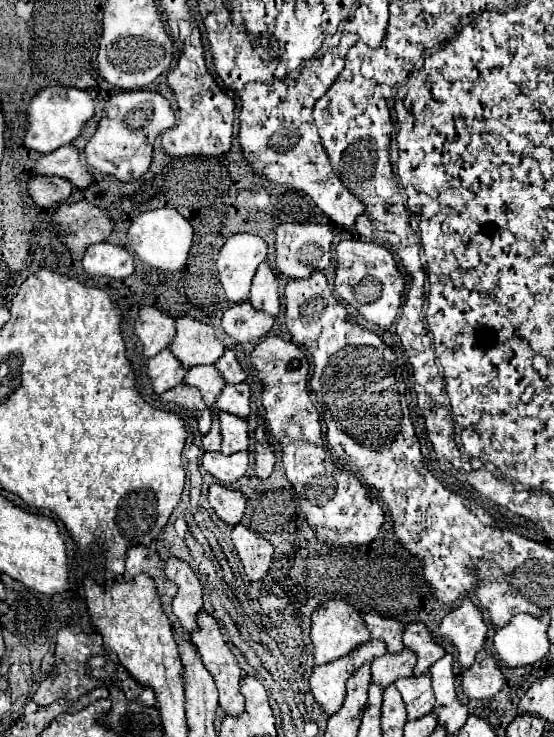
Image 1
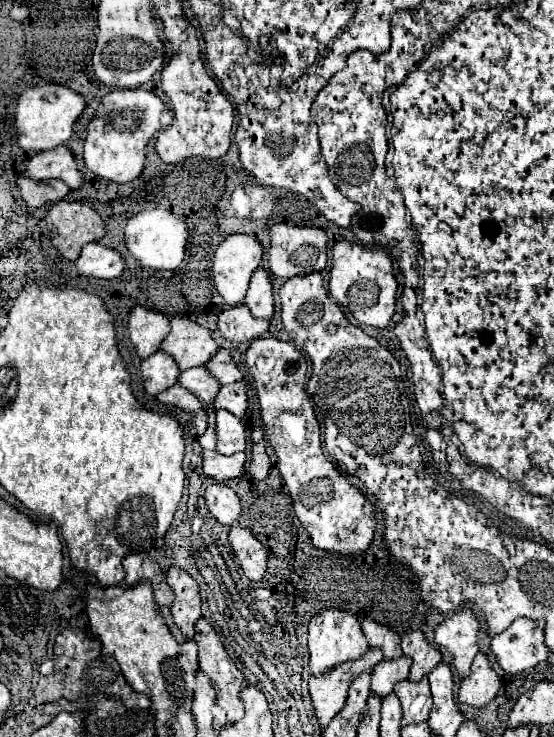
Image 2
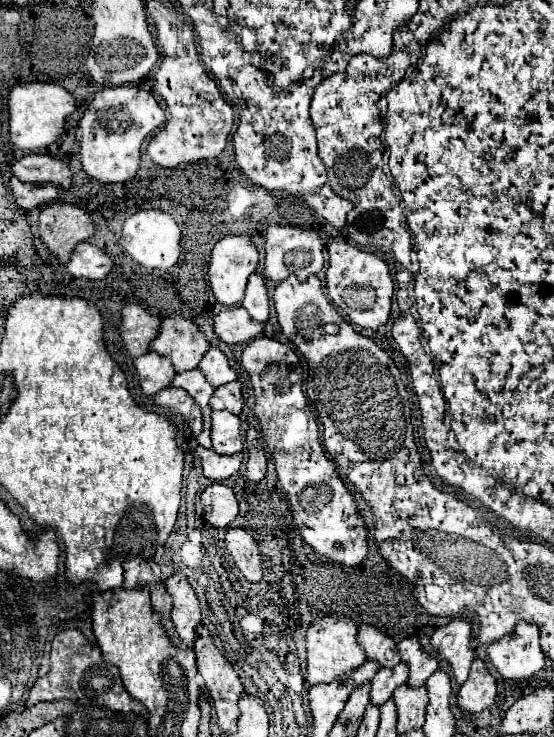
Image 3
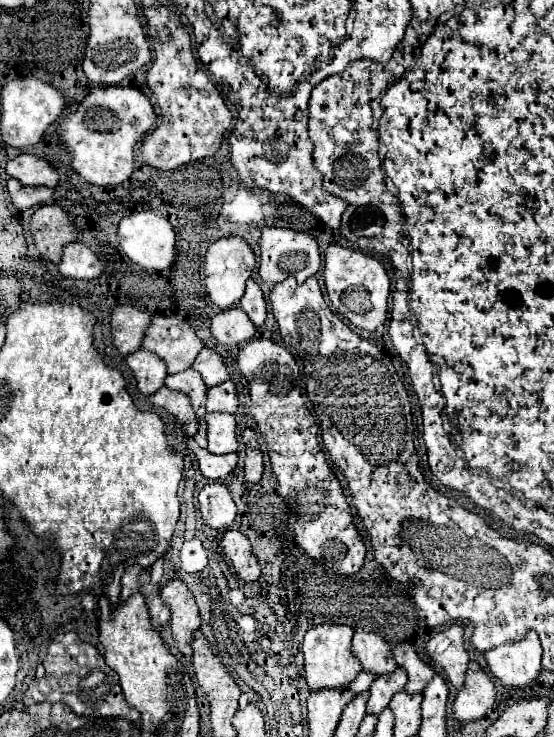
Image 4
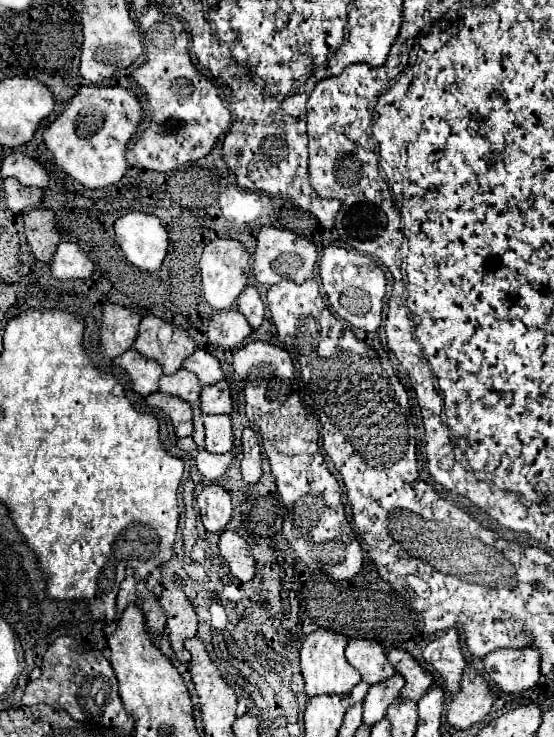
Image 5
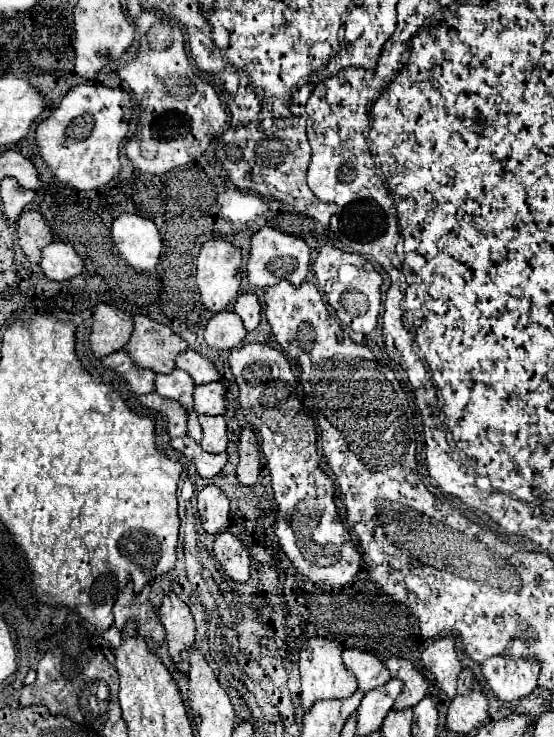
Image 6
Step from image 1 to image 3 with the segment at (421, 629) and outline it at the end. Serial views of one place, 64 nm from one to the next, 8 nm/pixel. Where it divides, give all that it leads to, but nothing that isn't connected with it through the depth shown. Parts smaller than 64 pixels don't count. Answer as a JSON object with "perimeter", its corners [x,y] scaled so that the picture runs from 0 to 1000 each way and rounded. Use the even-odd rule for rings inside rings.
{"perimeter":[[[755,863],[729,866],[718,874],[718,882],[722,882],[726,898],[733,898],[740,904],[740,920],[736,920],[740,931],[765,928],[773,923],[773,917],[791,906],[787,890],[762,882],[762,874],[758,874]]]}

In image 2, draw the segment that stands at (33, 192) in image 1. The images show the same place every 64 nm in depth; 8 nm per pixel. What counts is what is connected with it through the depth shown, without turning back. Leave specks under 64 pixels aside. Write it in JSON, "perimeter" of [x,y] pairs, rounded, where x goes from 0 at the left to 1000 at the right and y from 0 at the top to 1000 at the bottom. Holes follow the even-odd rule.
{"perimeter":[[[36,239],[32,255],[51,282],[76,282],[101,277],[119,269],[126,255],[112,244],[58,244],[51,239]]]}

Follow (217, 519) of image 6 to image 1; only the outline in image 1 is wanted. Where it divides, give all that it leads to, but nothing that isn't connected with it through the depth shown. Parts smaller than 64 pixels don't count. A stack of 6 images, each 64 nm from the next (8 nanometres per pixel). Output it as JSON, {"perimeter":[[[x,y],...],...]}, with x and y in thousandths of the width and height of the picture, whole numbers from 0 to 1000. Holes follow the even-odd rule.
{"perimeter":[[[383,657],[379,668],[375,668],[375,678],[379,678],[386,695],[408,711],[426,714],[437,706],[440,689],[444,689],[444,676],[433,668],[415,665],[415,662],[401,659],[401,657]]]}

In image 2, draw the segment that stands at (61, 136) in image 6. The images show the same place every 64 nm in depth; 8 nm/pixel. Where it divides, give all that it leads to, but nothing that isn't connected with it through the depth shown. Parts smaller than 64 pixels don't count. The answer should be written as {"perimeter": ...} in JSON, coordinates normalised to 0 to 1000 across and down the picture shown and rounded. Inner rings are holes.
{"perimeter":[[[206,122],[184,133],[173,157],[155,176],[152,217],[155,228],[177,242],[206,247],[235,247],[249,242],[264,223],[267,193],[310,166],[307,147],[267,122]]]}

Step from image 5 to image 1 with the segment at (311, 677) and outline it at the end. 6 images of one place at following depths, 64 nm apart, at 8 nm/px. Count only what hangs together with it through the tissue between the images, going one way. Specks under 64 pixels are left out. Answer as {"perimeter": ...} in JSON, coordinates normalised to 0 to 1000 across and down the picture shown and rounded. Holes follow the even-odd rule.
{"perimeter":[[[588,814],[563,830],[563,871],[567,871],[567,893],[570,901],[599,898],[614,890],[625,890],[632,882],[664,868],[664,852],[657,847],[657,836],[650,836],[646,825],[639,825],[628,814]]]}

